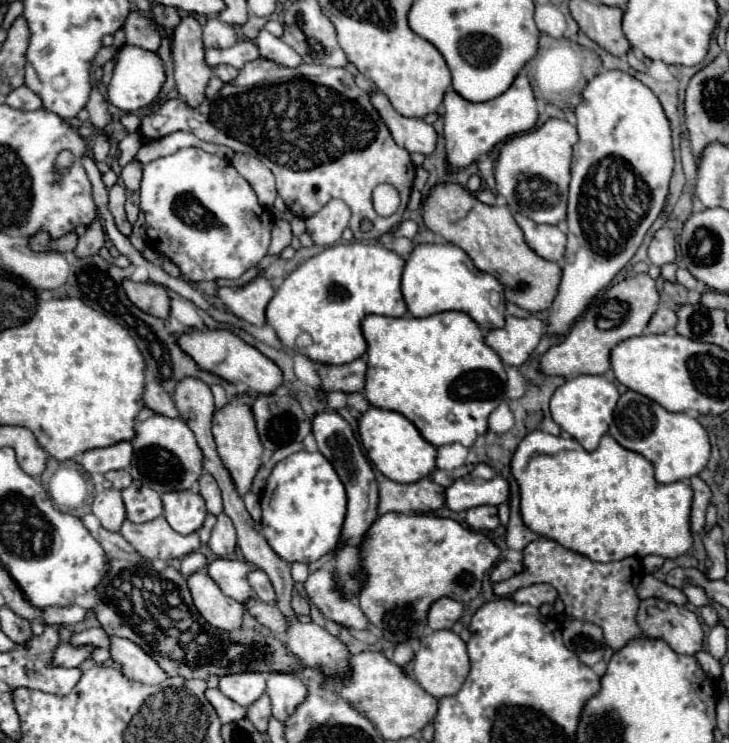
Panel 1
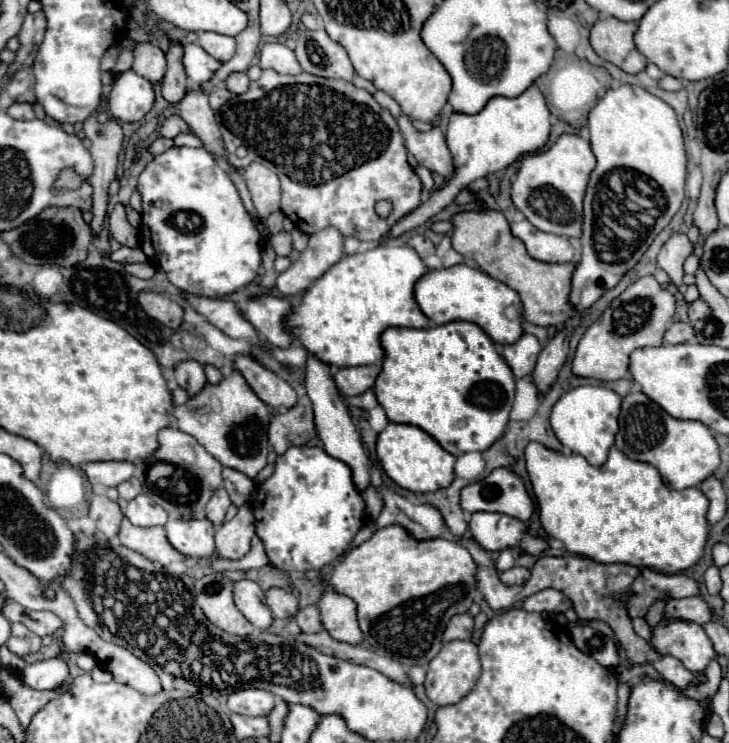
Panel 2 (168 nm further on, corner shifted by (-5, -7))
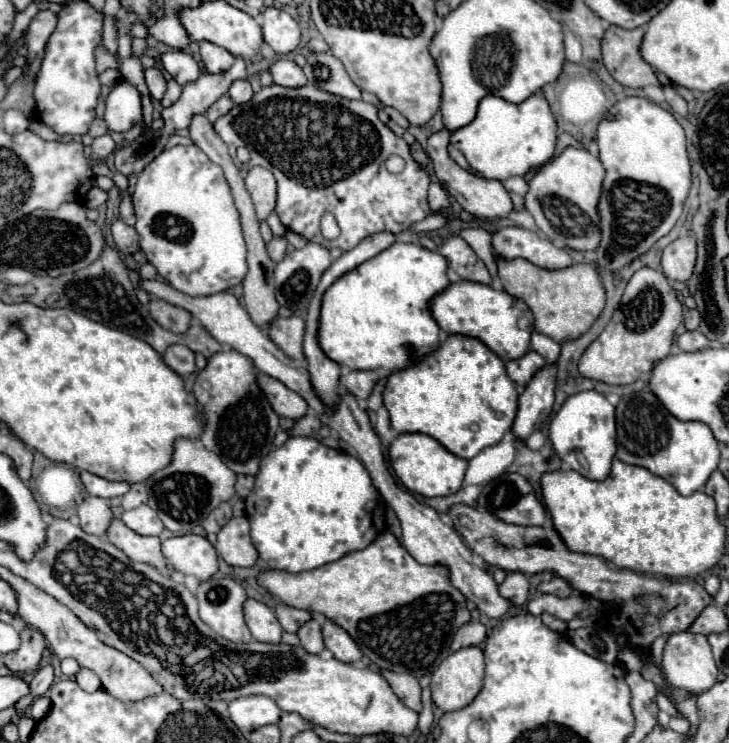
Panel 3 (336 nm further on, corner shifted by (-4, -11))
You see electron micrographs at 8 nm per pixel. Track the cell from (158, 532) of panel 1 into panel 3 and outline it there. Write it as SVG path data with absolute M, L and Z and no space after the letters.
M123 520L111 522L111 526L107 530L107 538L113 546L123 550L135 562L151 564L157 570L167 566L167 560L161 552L161 540L157 536L141 536L141 534L133 532L131 528L127 528L123 524Z

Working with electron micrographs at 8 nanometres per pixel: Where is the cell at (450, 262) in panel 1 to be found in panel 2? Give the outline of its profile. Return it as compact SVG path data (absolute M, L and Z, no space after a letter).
M458 264L452 268L430 270L428 274L424 274L418 280L414 294L416 294L416 302L422 308L422 312L436 326L448 324L454 320L472 322L472 324L478 324L498 344L514 344L524 334L522 332L522 318L510 320L506 316L508 306L516 306L518 310L522 308L518 292L508 288L506 284L490 278L488 274L484 274L482 270L478 270L474 266Z

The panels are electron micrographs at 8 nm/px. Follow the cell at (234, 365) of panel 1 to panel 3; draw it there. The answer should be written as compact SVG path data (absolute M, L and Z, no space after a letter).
M257 372L257 384L261 384L261 390L265 392L265 398L269 400L269 404L273 406L273 410L279 416L297 420L301 416L305 416L307 412L307 402L295 394L293 390L289 390L285 384L281 384L279 380Z

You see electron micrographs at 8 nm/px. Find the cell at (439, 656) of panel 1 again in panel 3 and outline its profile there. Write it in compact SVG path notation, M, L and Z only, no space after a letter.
M467 646L449 654L431 674L429 688L433 694L433 704L439 706L443 712L451 712L467 706L483 686L483 672L485 672L485 662L483 662L483 650L479 646Z

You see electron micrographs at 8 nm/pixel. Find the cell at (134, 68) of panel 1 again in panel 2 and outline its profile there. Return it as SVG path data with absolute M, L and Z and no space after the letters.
M126 70L114 78L108 108L120 122L140 122L154 104L154 86L138 76L134 70Z

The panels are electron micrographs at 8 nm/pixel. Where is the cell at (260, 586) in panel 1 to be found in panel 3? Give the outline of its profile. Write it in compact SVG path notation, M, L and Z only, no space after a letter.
M277 602L277 606L275 606L275 614L277 614L277 620L279 620L279 624L281 624L281 628L285 632L297 632L297 628L301 624L311 620L311 612L309 610L289 608L287 604L281 604L281 602Z

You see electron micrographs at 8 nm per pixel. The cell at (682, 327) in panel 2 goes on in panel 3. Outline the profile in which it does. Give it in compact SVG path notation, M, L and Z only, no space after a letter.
M693 330L693 332L685 332L685 334L677 336L677 344L685 352L695 352L695 350L701 350L701 348L709 346L711 342L699 330Z

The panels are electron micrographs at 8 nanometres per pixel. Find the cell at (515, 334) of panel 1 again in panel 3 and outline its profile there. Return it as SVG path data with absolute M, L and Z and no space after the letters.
M529 350L525 356L507 362L507 374L517 386L525 386L537 370L545 366L545 358L539 356L535 350Z

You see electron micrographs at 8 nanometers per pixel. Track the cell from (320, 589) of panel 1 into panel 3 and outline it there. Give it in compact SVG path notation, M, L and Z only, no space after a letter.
M329 618L323 624L323 638L325 638L325 648L329 648L333 656L341 662L355 662L363 656L355 640L349 636L349 632L337 628L337 624L333 624L333 620Z

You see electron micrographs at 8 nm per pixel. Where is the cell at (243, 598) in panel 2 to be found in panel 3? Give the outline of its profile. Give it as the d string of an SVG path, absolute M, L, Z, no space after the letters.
M247 598L243 604L245 610L245 622L253 634L255 640L259 642L271 642L277 644L281 642L281 624L275 618L275 612L271 608L267 608L263 602Z

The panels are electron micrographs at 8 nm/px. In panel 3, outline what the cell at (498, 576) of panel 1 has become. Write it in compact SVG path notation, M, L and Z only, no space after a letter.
M509 572L503 584L499 586L499 594L509 598L517 606L525 604L529 596L529 578L523 572Z

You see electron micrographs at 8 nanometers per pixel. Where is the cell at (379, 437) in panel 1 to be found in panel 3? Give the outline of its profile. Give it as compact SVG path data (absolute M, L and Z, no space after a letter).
M399 434L389 446L389 462L401 484L419 496L451 496L455 494L467 470L467 460L451 454L435 438L427 434Z

